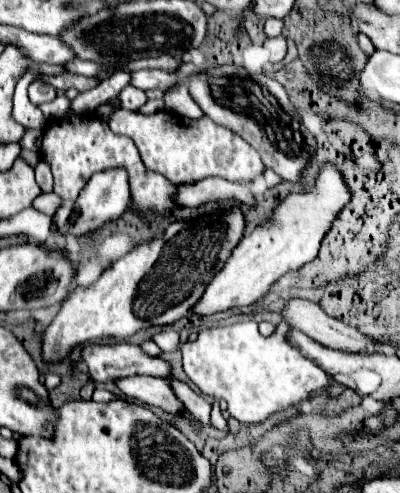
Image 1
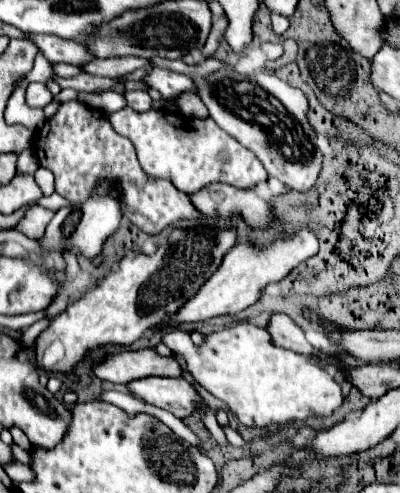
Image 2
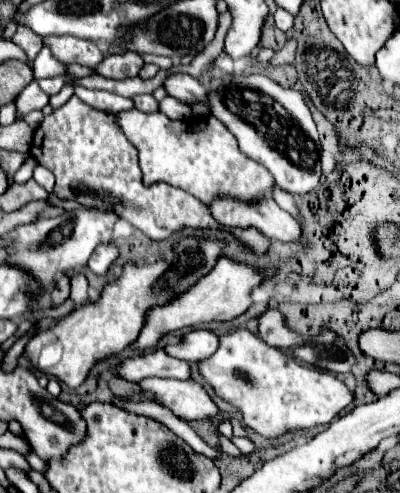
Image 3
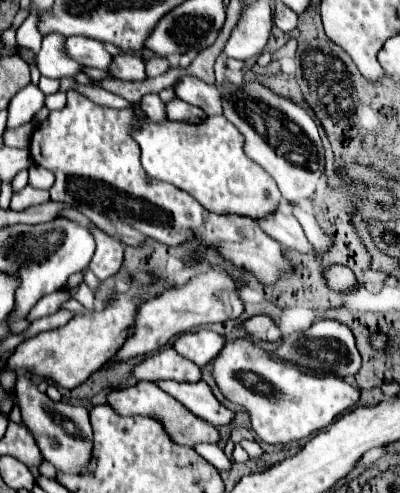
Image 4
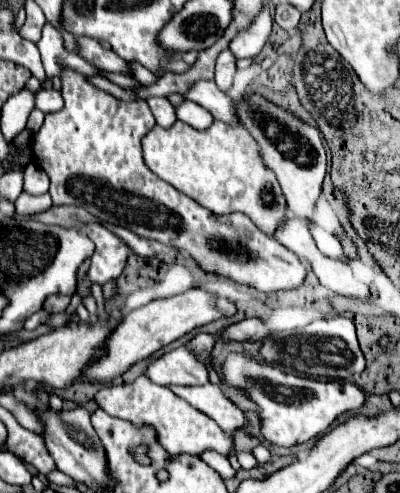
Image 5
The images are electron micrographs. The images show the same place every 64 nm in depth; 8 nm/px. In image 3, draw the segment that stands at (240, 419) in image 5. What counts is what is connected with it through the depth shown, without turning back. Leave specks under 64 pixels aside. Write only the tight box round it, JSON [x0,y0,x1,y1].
[140,378,220,420]

